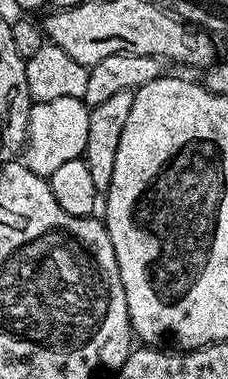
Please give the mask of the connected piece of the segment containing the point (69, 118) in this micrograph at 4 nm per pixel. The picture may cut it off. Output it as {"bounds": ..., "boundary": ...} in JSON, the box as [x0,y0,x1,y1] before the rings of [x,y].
{"bounds":[21,97,89,177],"boundary":[[[57,97],[57,101],[32,102],[29,113],[27,143],[21,152],[21,161],[30,171],[49,177],[65,161],[80,158],[89,141],[89,117],[86,103],[77,97]]]}

